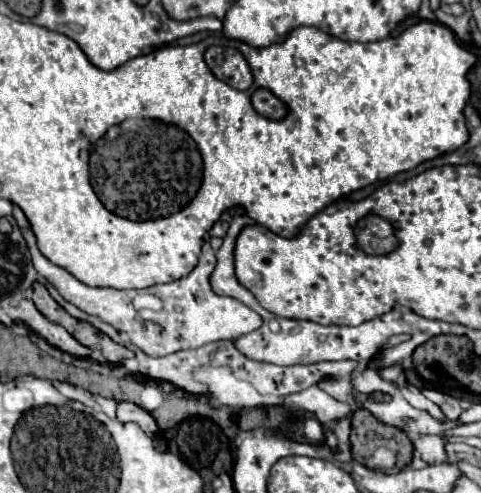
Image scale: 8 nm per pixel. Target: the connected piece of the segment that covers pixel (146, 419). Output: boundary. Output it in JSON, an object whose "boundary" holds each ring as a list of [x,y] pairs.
{"boundary":[[[126,401],[118,403],[116,419],[118,419],[118,421],[122,421],[122,423],[132,421],[132,423],[140,425],[140,429],[142,429],[148,437],[154,437],[154,433],[158,431],[158,425],[156,425],[154,417],[152,417],[148,411],[144,411],[142,407],[134,405],[134,403],[126,403]]]}

